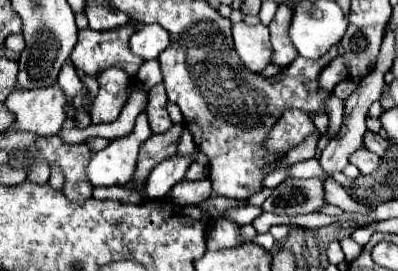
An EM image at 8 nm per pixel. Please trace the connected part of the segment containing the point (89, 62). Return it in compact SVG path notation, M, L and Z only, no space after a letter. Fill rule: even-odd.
M132 20L128 26L122 26L120 30L106 30L104 34L84 28L78 32L78 44L72 50L70 60L76 68L90 76L96 76L98 72L116 64L134 78L142 64L142 58L136 58L136 54L130 50L130 36L136 32L136 28L138 22Z

